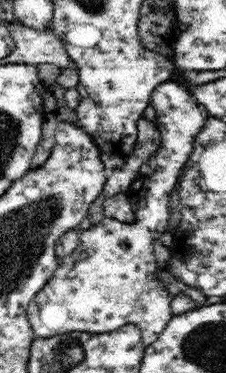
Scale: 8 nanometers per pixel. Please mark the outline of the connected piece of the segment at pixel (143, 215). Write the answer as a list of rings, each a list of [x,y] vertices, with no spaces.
[[[171,80],[161,83],[151,95],[150,105],[156,112],[156,124],[160,133],[160,148],[139,168],[132,186],[125,193],[134,212],[130,222],[119,222],[114,218],[103,218],[91,228],[80,232],[80,243],[73,254],[63,257],[59,268],[54,270],[51,280],[38,292],[28,307],[28,320],[36,337],[47,338],[69,332],[103,333],[113,332],[133,323],[142,333],[142,341],[153,344],[172,317],[171,293],[157,279],[159,264],[153,241],[166,233],[169,224],[169,200],[178,190],[183,168],[194,150],[197,134],[208,120],[207,113],[199,108],[192,94],[183,83]]]

